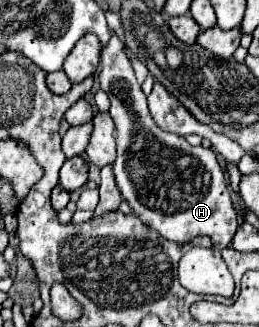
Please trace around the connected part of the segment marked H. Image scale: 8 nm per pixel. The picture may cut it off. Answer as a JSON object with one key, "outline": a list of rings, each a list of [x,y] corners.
{"outline":[[[111,31],[109,43],[101,51],[101,71],[99,71],[101,89],[111,99],[111,117],[115,121],[115,133],[117,133],[117,165],[115,165],[115,179],[117,187],[123,195],[123,199],[131,205],[133,213],[147,225],[153,227],[159,235],[163,235],[169,241],[175,243],[191,243],[195,237],[207,235],[213,239],[213,245],[217,249],[225,249],[231,245],[235,227],[237,227],[237,215],[231,203],[231,195],[225,185],[223,171],[217,163],[217,157],[211,149],[205,147],[191,147],[183,137],[161,131],[155,121],[149,115],[145,93],[141,91],[139,83],[135,81],[135,73],[129,61],[129,55],[125,53],[125,47],[115,31]]]}

